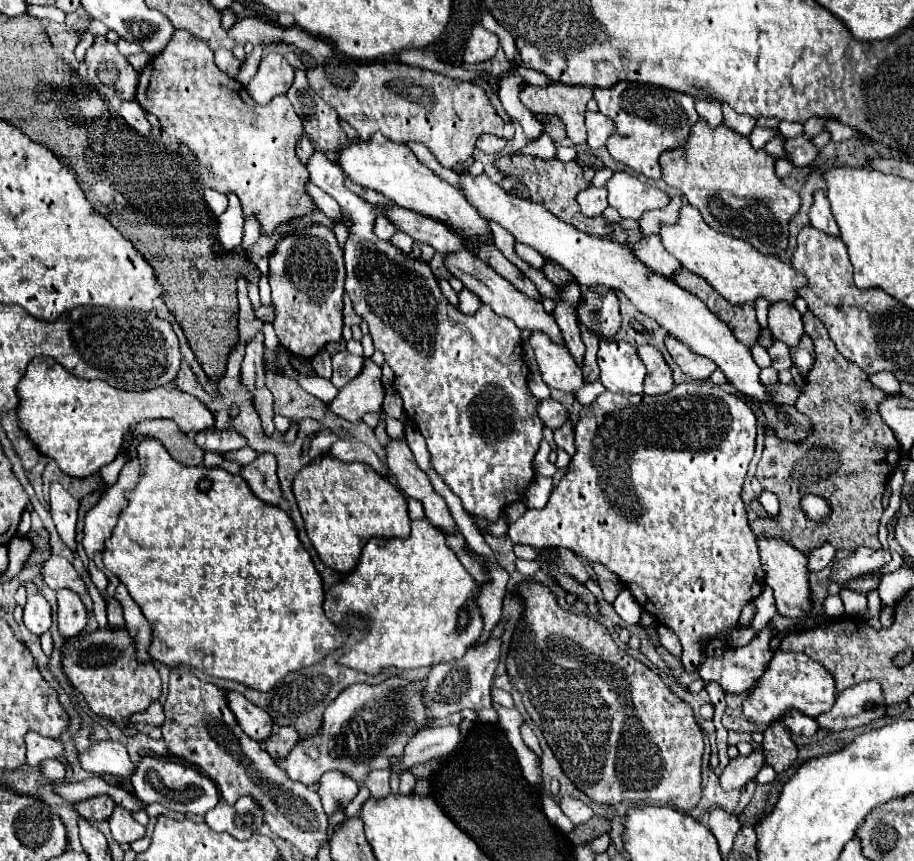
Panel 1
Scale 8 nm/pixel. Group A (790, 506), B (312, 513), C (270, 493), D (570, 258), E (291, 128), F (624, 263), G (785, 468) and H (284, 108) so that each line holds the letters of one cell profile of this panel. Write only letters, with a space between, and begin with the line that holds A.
A G
B
C
D F
E H

